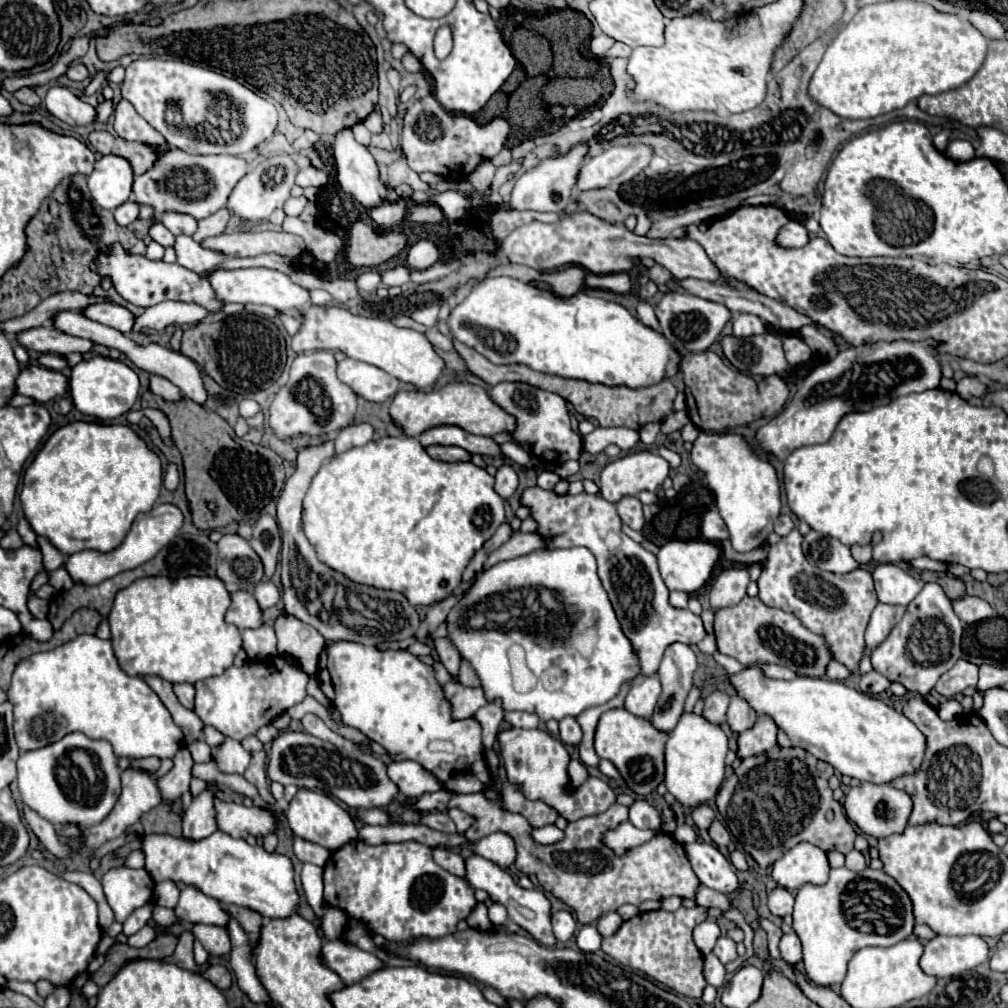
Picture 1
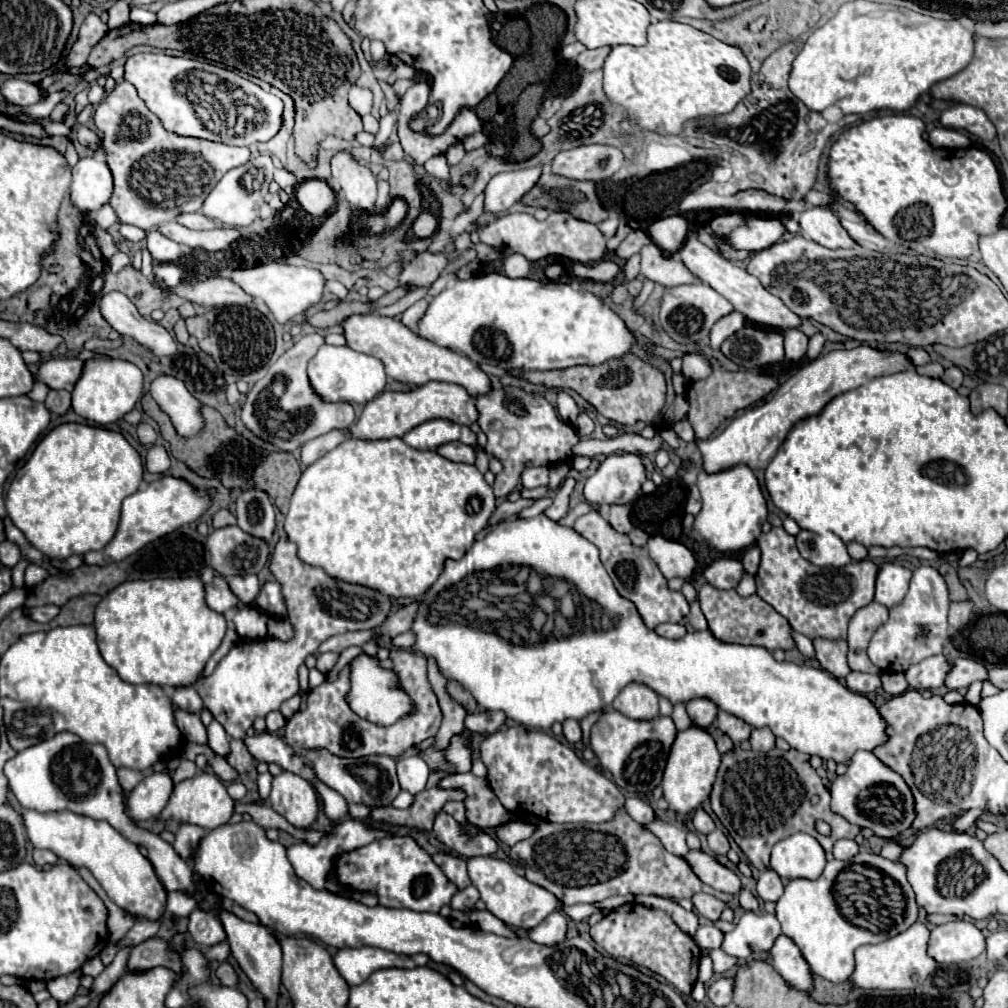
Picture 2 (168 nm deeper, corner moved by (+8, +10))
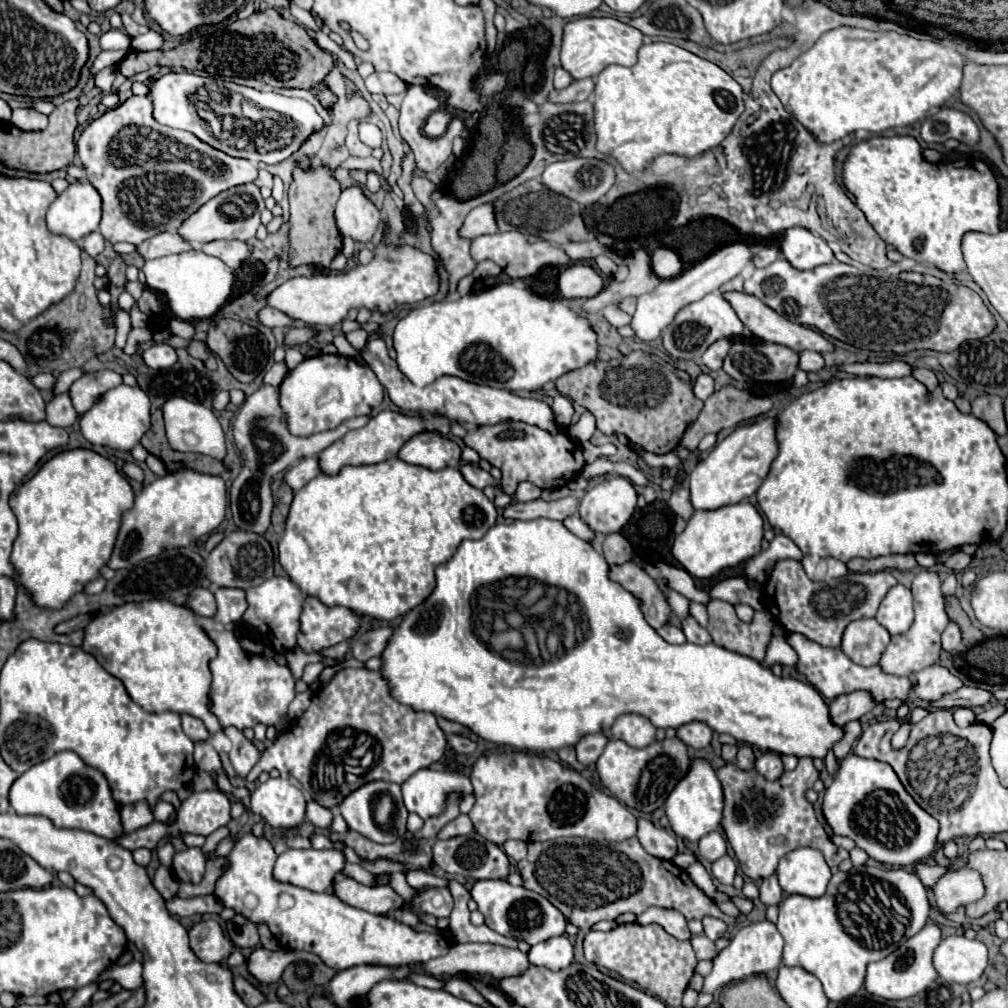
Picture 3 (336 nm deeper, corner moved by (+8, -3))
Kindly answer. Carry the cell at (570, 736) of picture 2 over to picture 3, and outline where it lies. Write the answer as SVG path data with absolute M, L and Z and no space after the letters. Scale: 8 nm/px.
M585 734L577 746L575 746L575 752L577 752L577 760L581 764L591 764L591 762L597 762L597 758L601 756L605 744L607 744L607 736L605 734Z

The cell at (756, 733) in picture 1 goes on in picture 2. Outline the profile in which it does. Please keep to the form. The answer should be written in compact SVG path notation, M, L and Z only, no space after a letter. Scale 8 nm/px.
M769 727L753 729L749 741L751 741L753 751L771 751L775 747L775 735L773 731L769 731Z

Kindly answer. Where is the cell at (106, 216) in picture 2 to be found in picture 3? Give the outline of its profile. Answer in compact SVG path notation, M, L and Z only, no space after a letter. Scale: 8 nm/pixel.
M95 230L95 232L91 232L89 236L83 238L83 250L85 250L87 254L91 254L93 258L95 258L97 254L101 254L103 248L105 248L105 238L103 238L103 234L101 234L99 230Z

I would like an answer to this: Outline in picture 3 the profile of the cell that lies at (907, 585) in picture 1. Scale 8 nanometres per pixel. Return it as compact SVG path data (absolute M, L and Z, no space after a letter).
M901 584L893 586L881 600L881 606L879 606L875 618L881 626L885 626L889 630L889 634L907 632L909 626L913 624L911 590Z

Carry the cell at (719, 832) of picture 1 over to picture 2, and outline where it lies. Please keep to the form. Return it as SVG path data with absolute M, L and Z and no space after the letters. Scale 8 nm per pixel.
M715 829L713 833L709 833L707 835L707 841L709 841L709 849L719 857L719 855L727 855L729 853L729 841L727 841L727 837L719 831L719 829Z

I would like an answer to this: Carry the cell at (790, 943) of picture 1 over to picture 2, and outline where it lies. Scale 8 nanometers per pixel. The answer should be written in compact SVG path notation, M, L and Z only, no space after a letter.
M785 935L777 937L771 949L771 957L775 971L787 981L787 985L791 985L801 993L813 991L813 973L809 969L809 963L789 937Z

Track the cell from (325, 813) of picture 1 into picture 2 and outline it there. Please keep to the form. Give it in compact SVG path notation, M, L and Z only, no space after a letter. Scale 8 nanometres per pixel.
M289 771L273 777L269 801L279 815L299 829L309 827L319 813L319 797L311 783Z

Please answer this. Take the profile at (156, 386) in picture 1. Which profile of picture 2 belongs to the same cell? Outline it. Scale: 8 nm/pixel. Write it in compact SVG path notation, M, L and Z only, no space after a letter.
M161 375L151 383L151 397L169 415L175 431L181 437L193 437L203 427L203 403L193 397L183 381Z

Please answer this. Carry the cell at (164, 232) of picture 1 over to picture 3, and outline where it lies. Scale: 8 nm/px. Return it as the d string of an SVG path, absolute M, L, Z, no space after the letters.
M201 250L153 258L147 260L141 270L147 276L147 288L157 290L163 296L171 314L175 314L181 320L211 318L229 298L235 280L235 276L227 270L227 266L219 258L207 256Z

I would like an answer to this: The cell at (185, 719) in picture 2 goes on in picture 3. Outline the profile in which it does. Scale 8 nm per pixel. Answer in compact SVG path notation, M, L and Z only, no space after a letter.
M209 740L203 742L195 742L195 764L205 770L205 772L213 772L221 768L221 760L219 754L215 752L215 748L209 744Z

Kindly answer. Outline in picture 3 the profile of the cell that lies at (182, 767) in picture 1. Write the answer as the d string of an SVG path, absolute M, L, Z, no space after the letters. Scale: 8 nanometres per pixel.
M145 800L121 808L121 822L123 822L123 830L125 830L125 832L135 832L135 830L139 830L139 828L145 828L145 826L149 826L153 820L155 820L153 808L151 808L149 802L145 802Z

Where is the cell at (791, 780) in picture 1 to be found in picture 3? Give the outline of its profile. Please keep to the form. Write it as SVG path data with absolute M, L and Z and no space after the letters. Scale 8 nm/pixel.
M801 758L795 770L783 772L777 780L767 780L757 770L741 770L737 764L725 764L717 770L717 776L725 796L721 826L743 874L751 880L763 880L775 874L779 858L801 846L821 850L833 872L837 872L841 860L849 858L845 848L833 844L825 828L817 822L813 804L805 798L805 792L819 778L811 758Z

